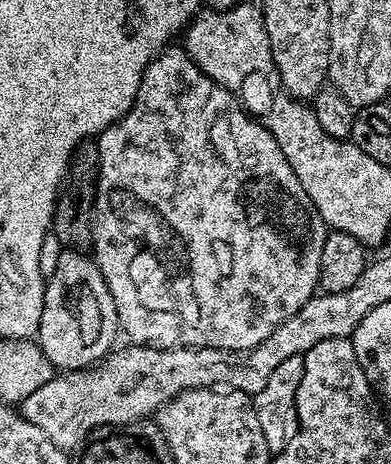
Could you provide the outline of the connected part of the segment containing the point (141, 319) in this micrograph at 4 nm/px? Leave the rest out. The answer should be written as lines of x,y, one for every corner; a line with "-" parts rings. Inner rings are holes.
171,45
167,47
165,51
161,51
146,66
146,72
142,74
140,89
136,93
136,101
132,105
132,109
128,109
128,113
124,117
120,117
120,121
116,121
108,129
104,129
101,135
97,136
96,146
98,148
98,197
94,200
94,245
92,258
97,263
100,273
104,277
104,281
114,298
121,334
123,336
127,335
130,338
127,340
131,344
159,347
160,349
172,349
173,347
219,347
222,351
246,351
249,347
260,345
260,341
267,339
280,324
288,321
288,317
292,317
292,313
299,311
309,299
314,298
319,290
320,253
324,253
324,241
328,234
325,221
320,217
312,197
308,197
308,193
304,193
304,185
300,185
292,165
288,165
284,153
280,153
280,145
276,145
276,137
272,137
272,133
268,133
268,129
264,124
247,115
245,107
238,102
237,95
232,94
228,89
224,89
216,81
212,81
212,77
204,74
191,61
189,55
186,54
181,46

